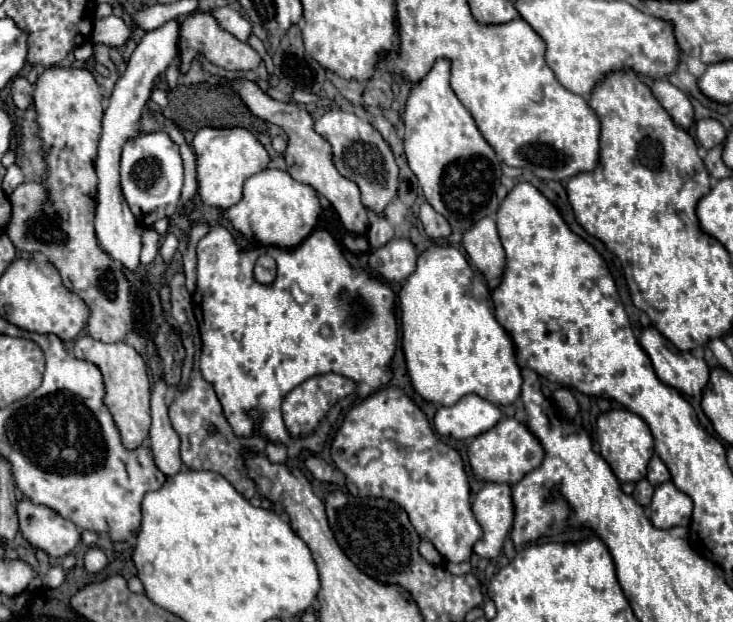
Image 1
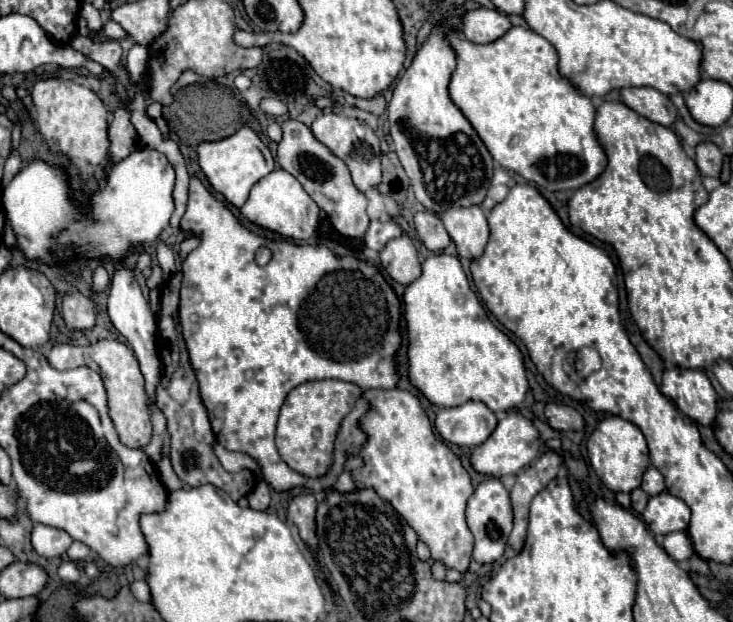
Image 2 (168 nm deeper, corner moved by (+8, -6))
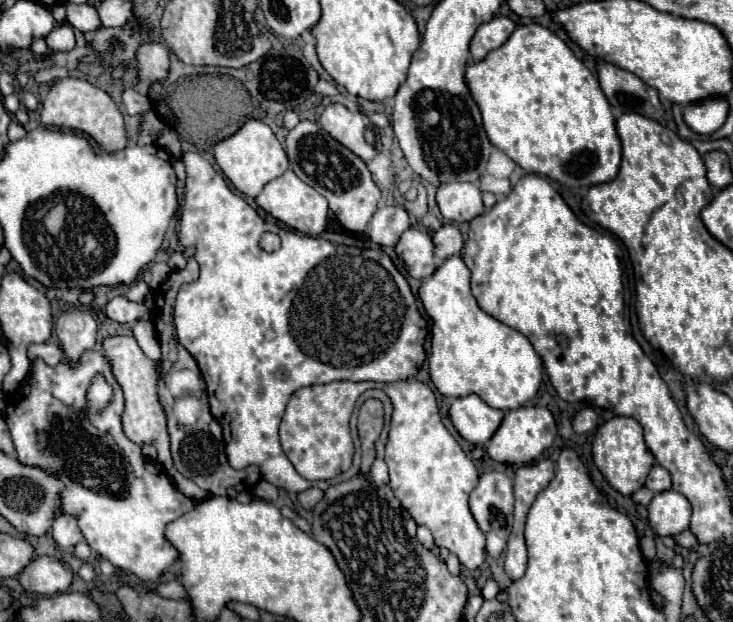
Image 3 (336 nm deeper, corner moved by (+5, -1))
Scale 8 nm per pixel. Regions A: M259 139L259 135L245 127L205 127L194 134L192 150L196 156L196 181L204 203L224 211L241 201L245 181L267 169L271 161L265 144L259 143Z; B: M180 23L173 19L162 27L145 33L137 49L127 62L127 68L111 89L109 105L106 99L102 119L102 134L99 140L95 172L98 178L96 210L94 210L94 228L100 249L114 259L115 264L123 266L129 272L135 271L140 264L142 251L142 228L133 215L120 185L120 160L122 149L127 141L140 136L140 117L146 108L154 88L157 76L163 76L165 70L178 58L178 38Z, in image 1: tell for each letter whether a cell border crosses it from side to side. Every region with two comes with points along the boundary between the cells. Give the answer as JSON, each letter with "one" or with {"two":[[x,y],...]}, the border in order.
{"A":"one","B":"one"}

